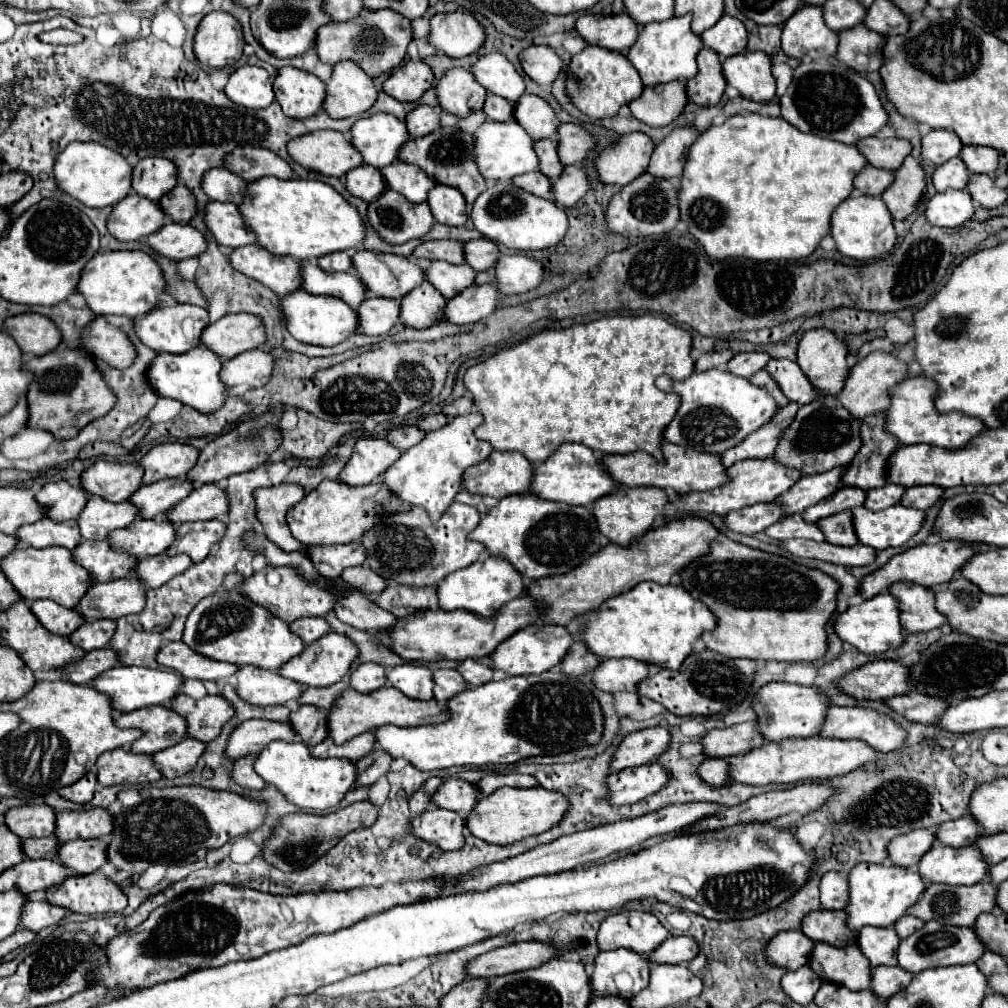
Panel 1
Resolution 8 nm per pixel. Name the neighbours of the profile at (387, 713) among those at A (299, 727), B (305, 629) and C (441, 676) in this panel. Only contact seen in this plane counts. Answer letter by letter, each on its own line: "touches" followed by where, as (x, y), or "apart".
A: touches (326, 725)
B: apart
C: touches (438, 701)

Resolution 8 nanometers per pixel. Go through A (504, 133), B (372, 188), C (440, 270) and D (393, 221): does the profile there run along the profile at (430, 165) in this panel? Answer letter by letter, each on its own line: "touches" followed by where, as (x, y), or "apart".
A: touches (476, 161)
B: apart
C: apart
D: apart

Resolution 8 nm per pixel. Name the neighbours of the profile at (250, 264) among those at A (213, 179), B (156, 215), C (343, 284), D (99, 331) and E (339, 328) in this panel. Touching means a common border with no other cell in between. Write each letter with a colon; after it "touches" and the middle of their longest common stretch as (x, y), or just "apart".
A: apart
B: apart
C: touches (301, 274)
D: apart
E: touches (291, 292)

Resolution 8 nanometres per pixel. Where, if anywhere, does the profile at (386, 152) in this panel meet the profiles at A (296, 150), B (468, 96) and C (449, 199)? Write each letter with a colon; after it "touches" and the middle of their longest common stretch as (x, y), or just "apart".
A: touches (356, 147)
B: apart
C: apart

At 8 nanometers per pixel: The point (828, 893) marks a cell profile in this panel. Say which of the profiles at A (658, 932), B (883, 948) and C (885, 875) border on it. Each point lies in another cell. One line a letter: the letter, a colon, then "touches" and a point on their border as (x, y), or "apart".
A: apart
B: apart
C: touches (849, 891)

